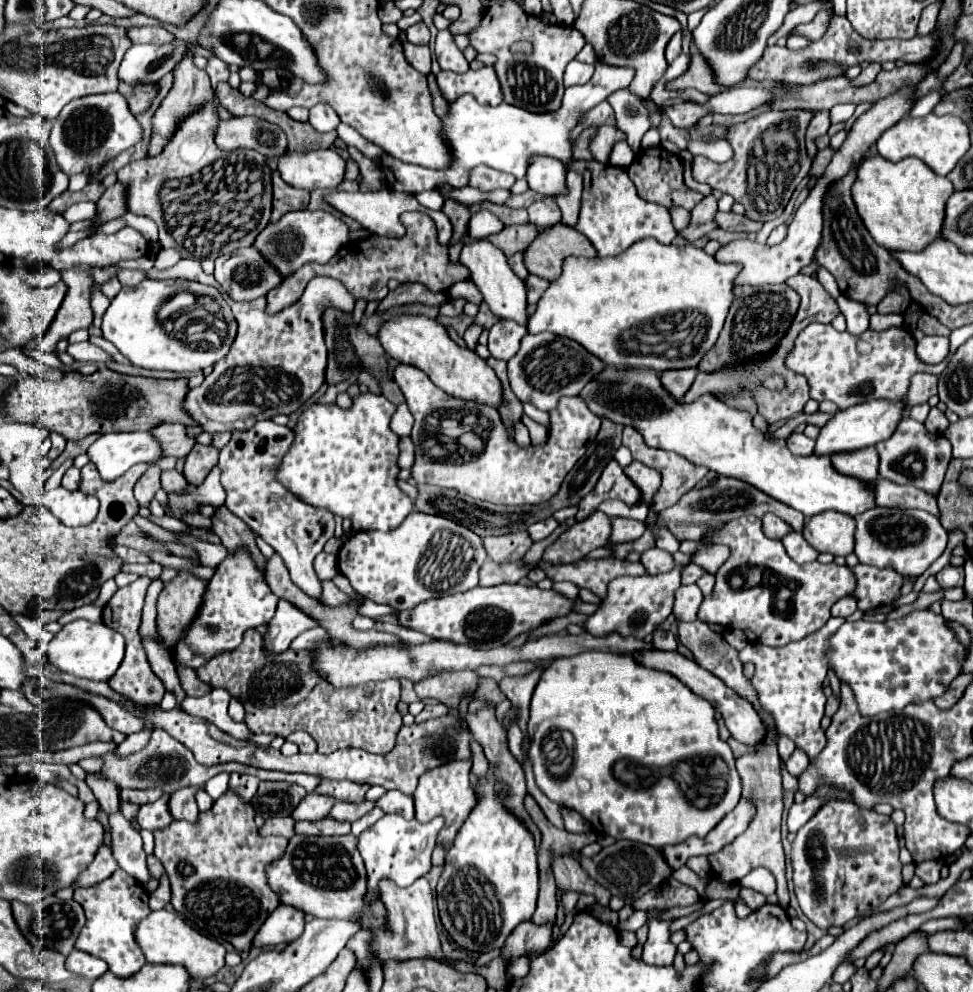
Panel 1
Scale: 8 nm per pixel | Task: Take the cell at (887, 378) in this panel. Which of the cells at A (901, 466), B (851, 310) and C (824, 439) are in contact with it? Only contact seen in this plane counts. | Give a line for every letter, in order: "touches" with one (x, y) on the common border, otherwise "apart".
A: apart
B: touches (856, 334)
C: touches (870, 400)

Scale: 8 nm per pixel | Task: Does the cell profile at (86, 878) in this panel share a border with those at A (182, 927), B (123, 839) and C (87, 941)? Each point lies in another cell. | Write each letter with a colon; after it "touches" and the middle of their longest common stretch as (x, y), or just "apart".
A: apart
B: touches (114, 857)
C: touches (96, 883)

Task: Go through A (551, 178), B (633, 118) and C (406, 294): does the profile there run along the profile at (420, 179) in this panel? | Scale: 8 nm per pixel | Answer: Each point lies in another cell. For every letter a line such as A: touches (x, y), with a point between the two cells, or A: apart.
A: touches (541, 154)
B: touches (615, 91)
C: apart

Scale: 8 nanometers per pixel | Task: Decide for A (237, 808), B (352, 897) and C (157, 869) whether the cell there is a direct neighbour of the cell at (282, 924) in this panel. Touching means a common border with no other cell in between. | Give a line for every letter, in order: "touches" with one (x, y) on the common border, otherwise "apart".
A: touches (262, 925)
B: touches (293, 906)
C: apart

